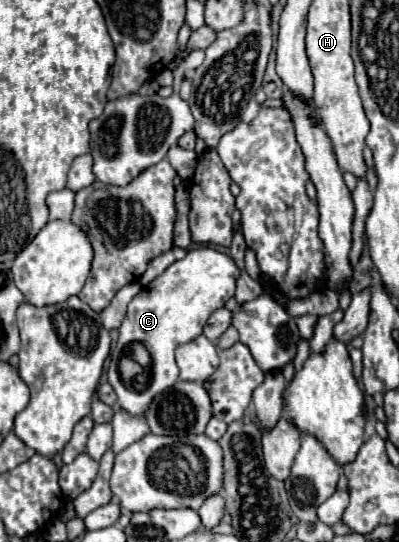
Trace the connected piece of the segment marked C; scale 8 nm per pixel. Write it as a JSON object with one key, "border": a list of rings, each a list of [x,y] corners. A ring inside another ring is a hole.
{"border":[[[214,247],[190,249],[184,259],[174,261],[162,275],[152,283],[142,287],[142,291],[132,299],[128,315],[120,327],[118,345],[112,349],[114,355],[108,369],[108,381],[118,395],[118,407],[140,415],[150,405],[150,399],[178,381],[178,367],[174,361],[174,349],[180,343],[188,343],[202,333],[212,311],[224,307],[224,303],[234,297],[236,279],[240,269],[228,253],[216,251]],[[134,343],[142,343],[150,353],[152,373],[138,373],[134,377],[124,377],[120,371],[122,357],[128,357]]]}

